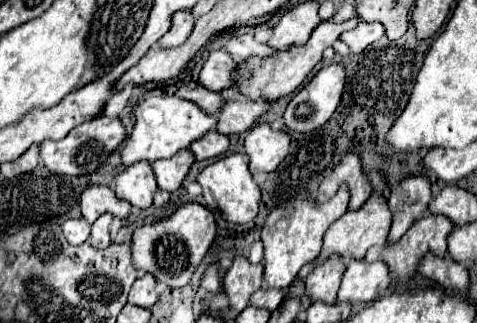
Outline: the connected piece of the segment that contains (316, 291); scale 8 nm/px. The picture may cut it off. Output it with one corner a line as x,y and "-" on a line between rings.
330,261
330,265
322,265
322,269
318,269
318,273
310,273
310,277
306,277
304,285
306,285
306,293
308,297
320,303
334,303
336,301
336,293
340,289
340,279
344,273
346,265
344,261

